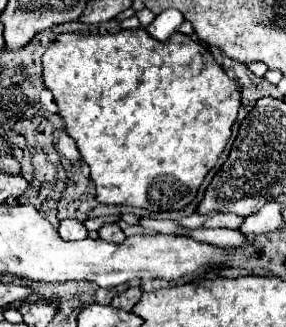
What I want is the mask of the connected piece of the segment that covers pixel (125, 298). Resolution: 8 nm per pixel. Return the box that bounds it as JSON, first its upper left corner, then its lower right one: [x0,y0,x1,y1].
[111,288,141,310]

